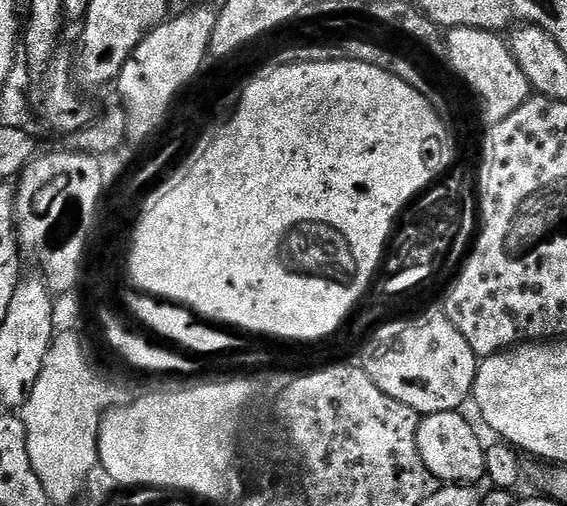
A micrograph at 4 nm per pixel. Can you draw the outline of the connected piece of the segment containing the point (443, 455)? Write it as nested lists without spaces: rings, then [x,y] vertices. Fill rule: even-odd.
[[[451,410],[421,417],[416,437],[416,453],[424,461],[425,471],[431,477],[433,474],[438,480],[437,483],[476,484],[479,478],[485,477],[485,443],[480,443],[475,428],[462,415],[463,413]]]

